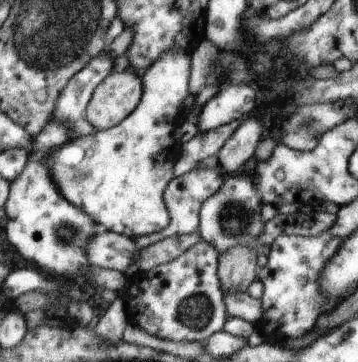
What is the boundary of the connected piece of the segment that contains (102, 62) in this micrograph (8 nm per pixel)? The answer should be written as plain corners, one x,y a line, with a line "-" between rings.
107,49
101,52
99,56
95,56
80,73
77,73
76,76
72,78
68,84
68,88
61,93
60,101
57,102
57,108
52,118
55,118
55,120
61,122
61,124
65,124
65,126
69,126
69,130
72,131
71,138
76,139
80,136
94,135
95,132
97,132
93,124
89,122
86,110
99,84
113,72
115,58
109,56
109,54
105,54
105,52
107,52

